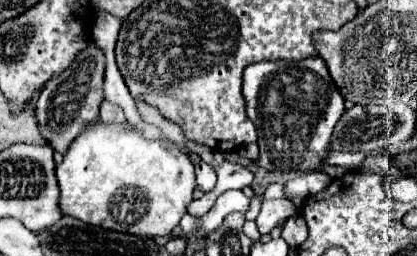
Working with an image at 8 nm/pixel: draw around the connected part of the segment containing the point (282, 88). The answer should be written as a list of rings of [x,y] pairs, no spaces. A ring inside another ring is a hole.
[[[305,58],[299,62],[259,62],[251,64],[243,72],[243,96],[247,100],[247,116],[257,128],[257,144],[259,144],[259,158],[253,162],[259,168],[271,172],[325,172],[329,176],[341,176],[343,172],[335,166],[325,164],[327,154],[331,152],[329,140],[333,134],[335,124],[339,122],[341,114],[345,112],[345,100],[339,88],[333,84],[329,70],[323,58]]]

